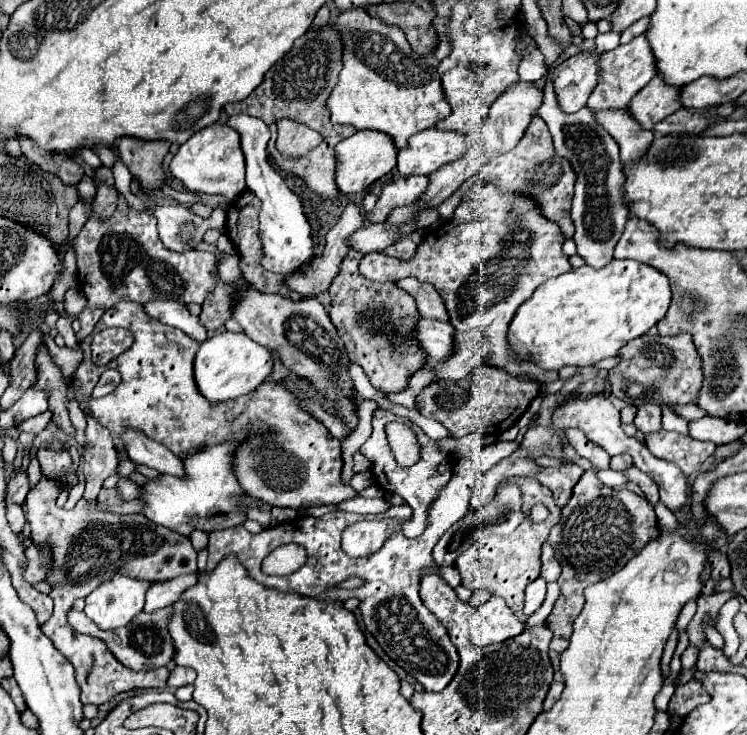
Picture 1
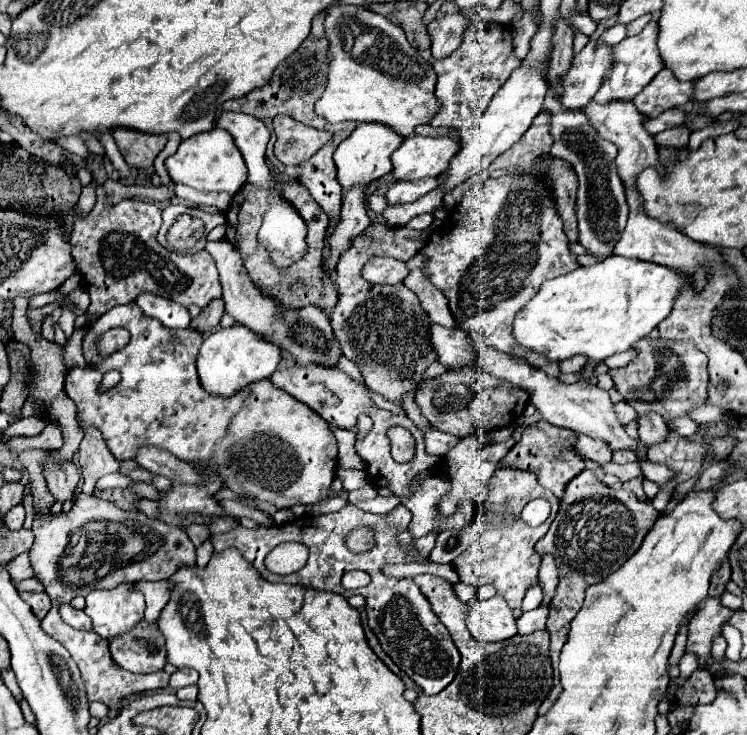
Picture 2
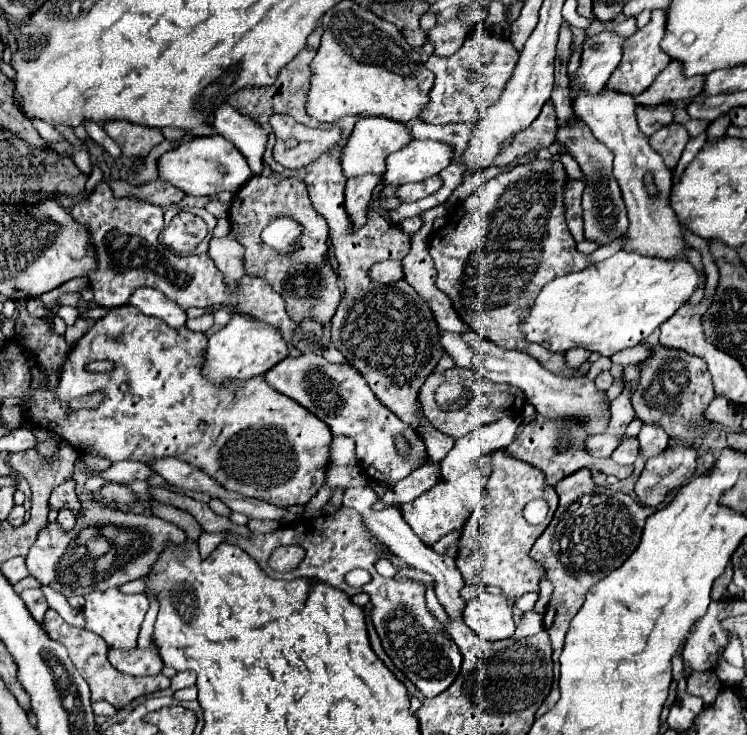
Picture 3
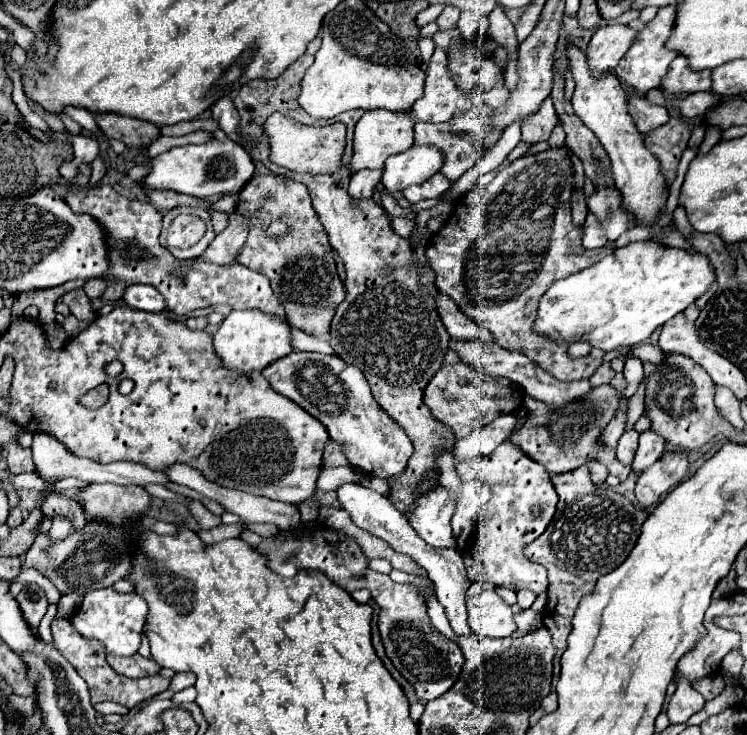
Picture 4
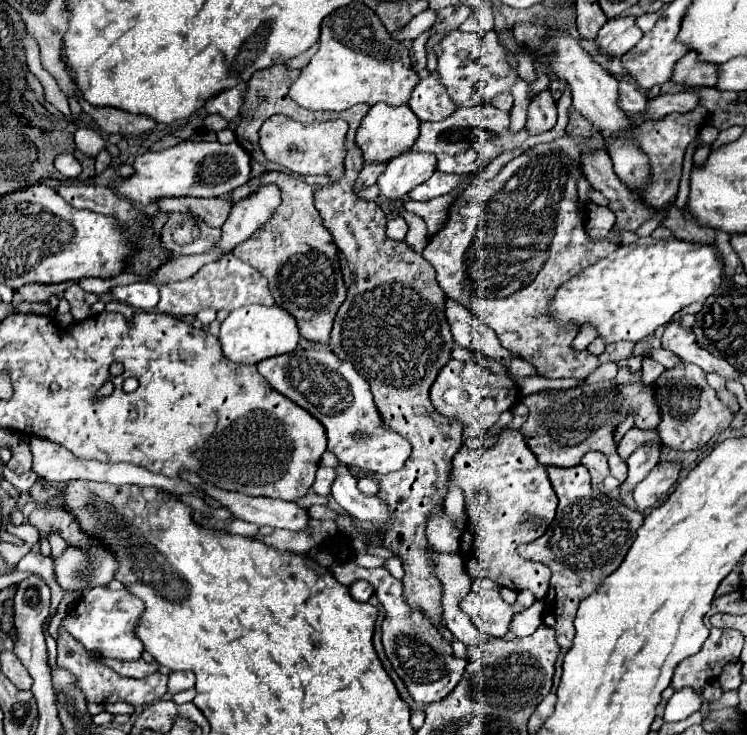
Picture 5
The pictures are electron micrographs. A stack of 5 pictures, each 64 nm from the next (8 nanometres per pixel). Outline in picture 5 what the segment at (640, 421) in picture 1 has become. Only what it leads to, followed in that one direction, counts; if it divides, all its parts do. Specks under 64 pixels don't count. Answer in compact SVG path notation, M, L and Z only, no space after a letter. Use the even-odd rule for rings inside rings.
M660 446L658 448L638 448L638 452L633 452L632 456L626 460L628 462L628 478L620 484L620 494L630 494L642 482L648 472L660 462Z

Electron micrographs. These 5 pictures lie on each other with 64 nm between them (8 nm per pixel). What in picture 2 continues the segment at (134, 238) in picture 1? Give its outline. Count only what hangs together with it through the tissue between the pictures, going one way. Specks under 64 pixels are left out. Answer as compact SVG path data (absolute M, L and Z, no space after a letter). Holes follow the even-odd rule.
M102 186L96 188L94 208L88 212L88 216L74 218L74 230L72 230L72 244L76 246L74 258L78 260L80 274L86 280L86 290L88 290L90 300L92 300L88 306L88 314L92 318L102 316L104 312L108 312L110 308L114 308L118 304L132 302L134 296L138 296L138 292L154 292L154 294L166 296L170 300L180 302L184 308L188 308L192 304L204 308L212 300L222 298L222 286L218 282L218 270L214 266L212 256L206 250L196 252L196 254L188 254L188 256L180 256L176 252L170 252L168 248L160 246L156 240L160 226L162 226L160 206L150 204L150 202L142 202L142 200L122 200L120 204L110 206L104 188Z

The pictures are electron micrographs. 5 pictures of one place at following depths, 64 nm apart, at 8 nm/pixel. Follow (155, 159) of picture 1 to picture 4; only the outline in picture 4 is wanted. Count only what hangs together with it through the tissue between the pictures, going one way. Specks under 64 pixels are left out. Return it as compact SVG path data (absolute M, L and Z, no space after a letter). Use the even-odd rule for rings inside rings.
M104 112L104 114L94 114L96 124L108 138L122 140L126 146L132 148L146 148L154 138L160 136L160 130L156 124L130 118L130 116L120 116L114 112Z

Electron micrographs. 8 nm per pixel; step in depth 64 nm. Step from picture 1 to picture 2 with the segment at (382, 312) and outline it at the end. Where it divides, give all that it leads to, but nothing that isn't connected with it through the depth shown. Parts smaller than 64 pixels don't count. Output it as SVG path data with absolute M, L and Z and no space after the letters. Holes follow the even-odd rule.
M374 222L350 242L350 248L340 254L336 264L338 304L330 314L334 336L340 342L342 354L360 368L366 386L400 408L404 408L404 396L416 392L426 368L438 360L438 354L430 342L432 322L410 288L406 288L402 282L392 286L372 284L362 278L362 268L368 260L378 256L414 256L424 238L424 230L408 230L404 226L392 228L388 224Z

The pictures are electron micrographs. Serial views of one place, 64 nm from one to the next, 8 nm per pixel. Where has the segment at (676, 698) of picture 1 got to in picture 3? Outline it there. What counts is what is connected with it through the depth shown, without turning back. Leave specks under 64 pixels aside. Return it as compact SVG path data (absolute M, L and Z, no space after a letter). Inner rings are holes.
M694 672L688 676L688 692L696 694L704 700L704 704L712 704L716 700L716 696L722 690L722 682L716 676L716 672Z

